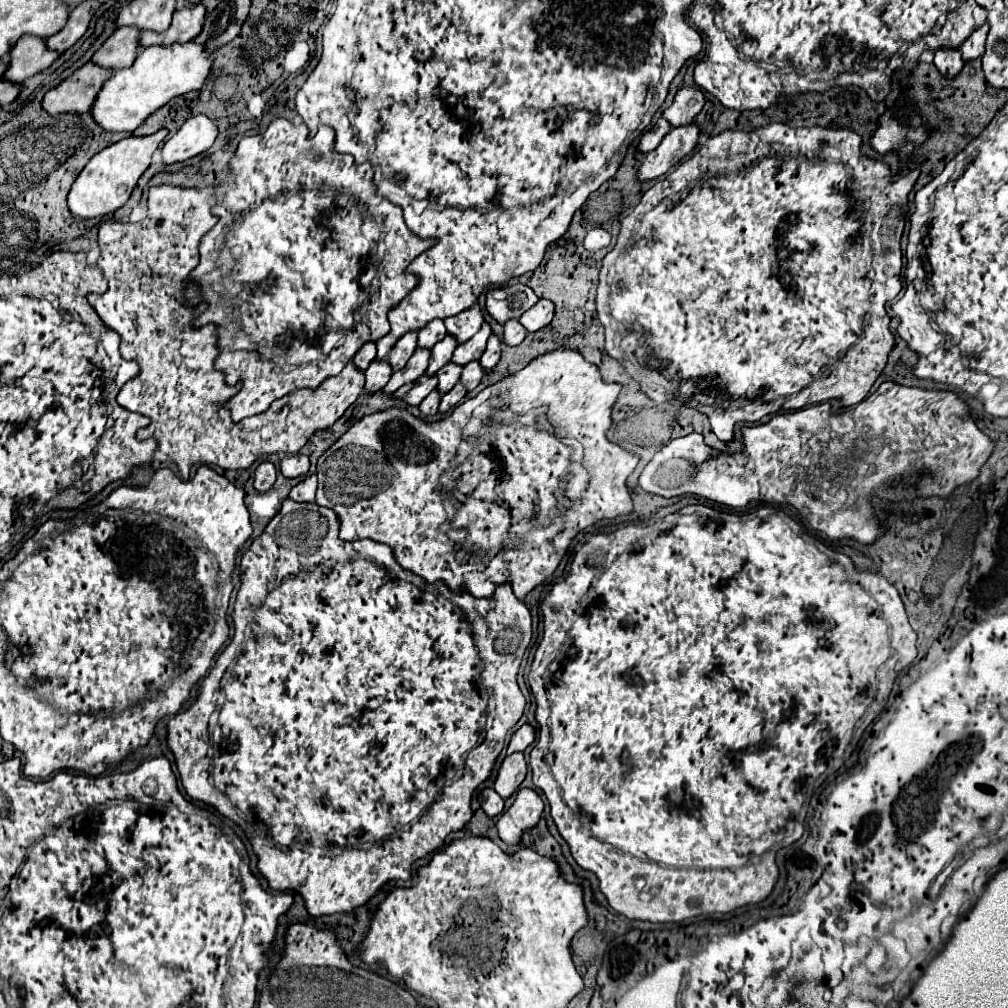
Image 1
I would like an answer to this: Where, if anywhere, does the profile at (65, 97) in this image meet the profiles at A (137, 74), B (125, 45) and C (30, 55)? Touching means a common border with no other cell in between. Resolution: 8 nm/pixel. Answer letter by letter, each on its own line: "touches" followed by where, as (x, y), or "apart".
A: touches (101, 89)
B: touches (102, 65)
C: apart

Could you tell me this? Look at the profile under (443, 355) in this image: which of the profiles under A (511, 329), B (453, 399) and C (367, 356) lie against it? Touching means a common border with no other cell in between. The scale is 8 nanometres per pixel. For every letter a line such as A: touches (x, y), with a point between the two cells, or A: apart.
A: apart
B: apart
C: apart

